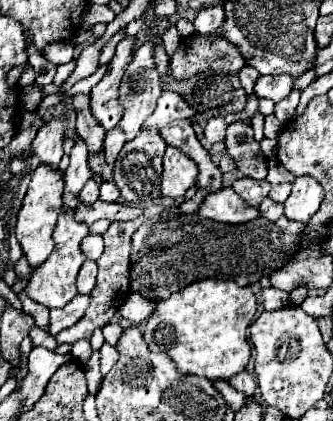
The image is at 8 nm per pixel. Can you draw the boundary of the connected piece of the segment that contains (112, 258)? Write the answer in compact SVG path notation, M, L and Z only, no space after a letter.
M148 206L136 220L132 222L114 222L110 224L110 228L106 230L104 234L104 242L106 242L106 248L104 248L104 254L98 258L98 278L96 278L96 286L94 290L90 292L90 306L86 310L86 314L78 320L78 324L62 330L59 332L55 339L58 344L74 344L75 342L86 339L90 340L92 332L96 328L102 328L110 322L110 318L118 312L118 308L122 306L122 302L126 300L126 294L130 292L130 240L132 240L132 234L136 232L136 228L144 222L144 220L150 220L150 218L156 218L162 214L162 206Z

